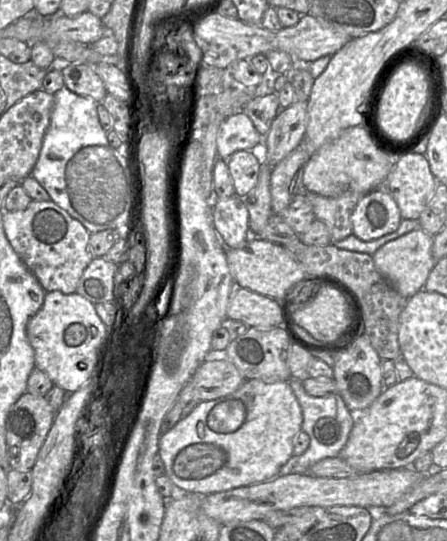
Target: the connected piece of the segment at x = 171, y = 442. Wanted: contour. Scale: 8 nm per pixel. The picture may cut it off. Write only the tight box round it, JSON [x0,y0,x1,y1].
[158,380,303,495]

